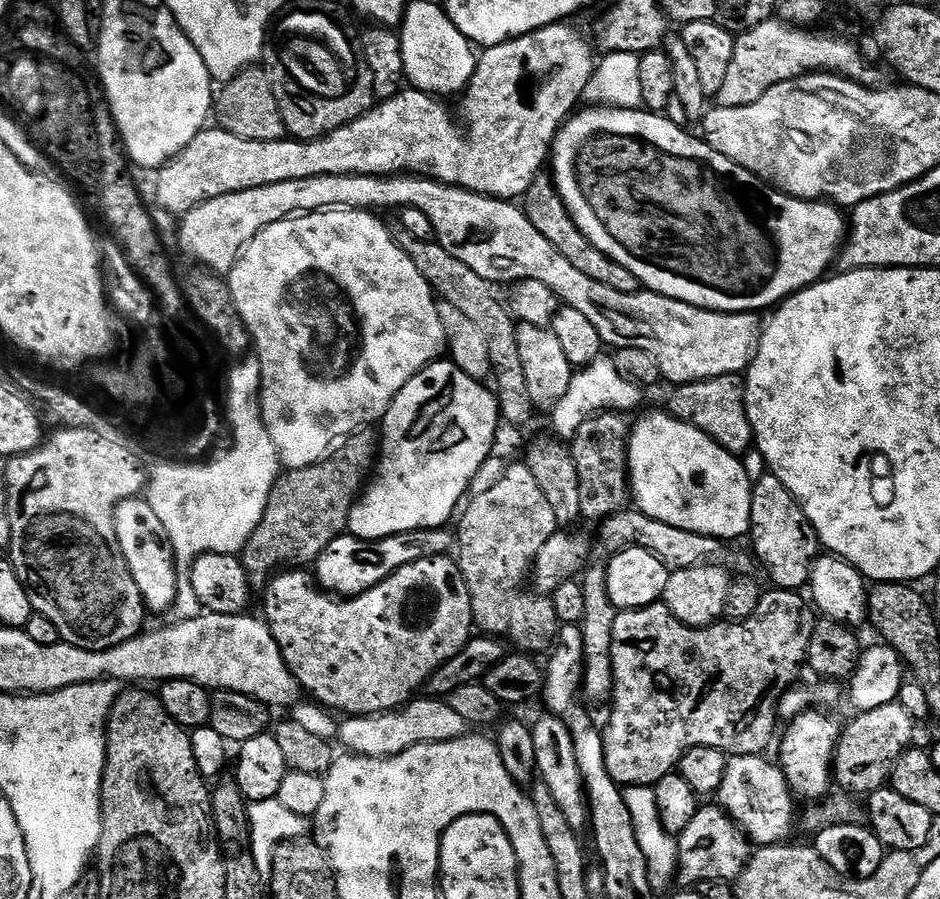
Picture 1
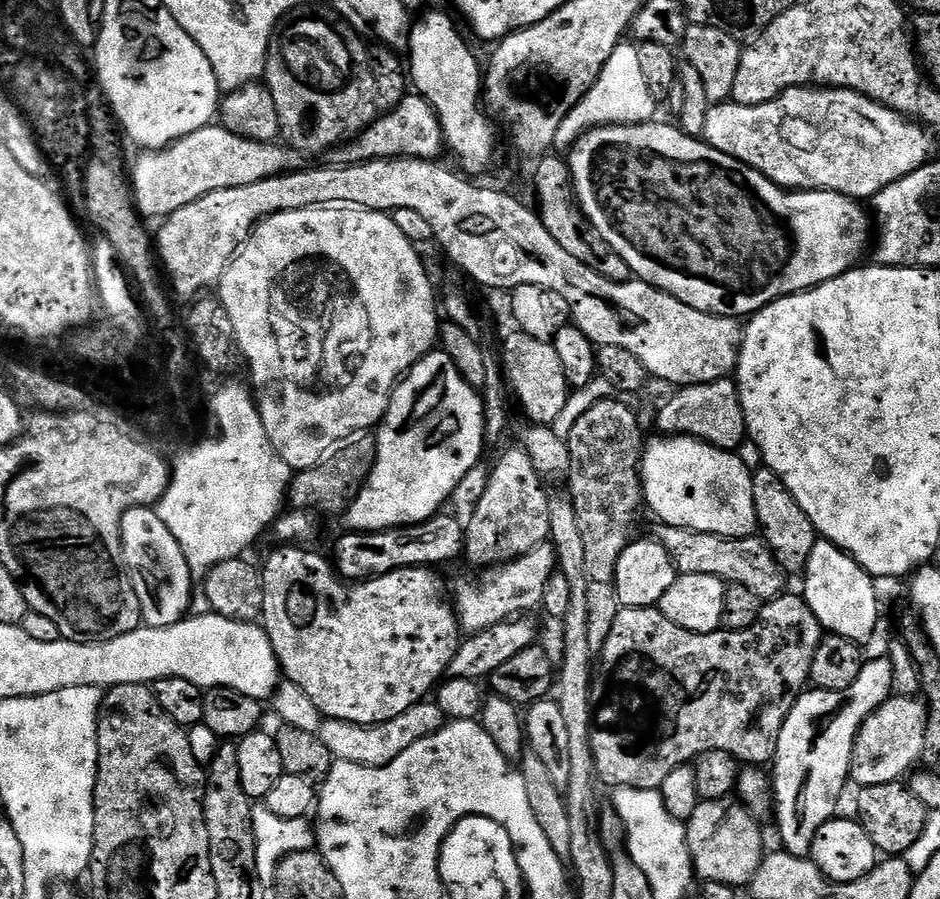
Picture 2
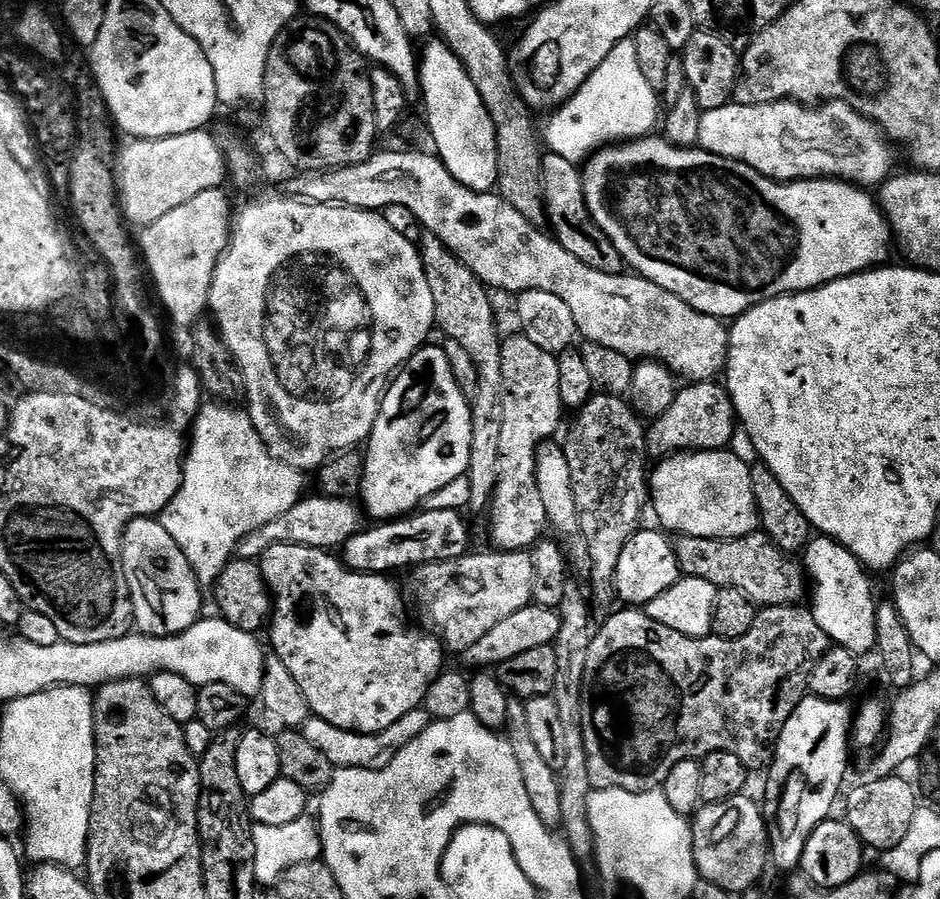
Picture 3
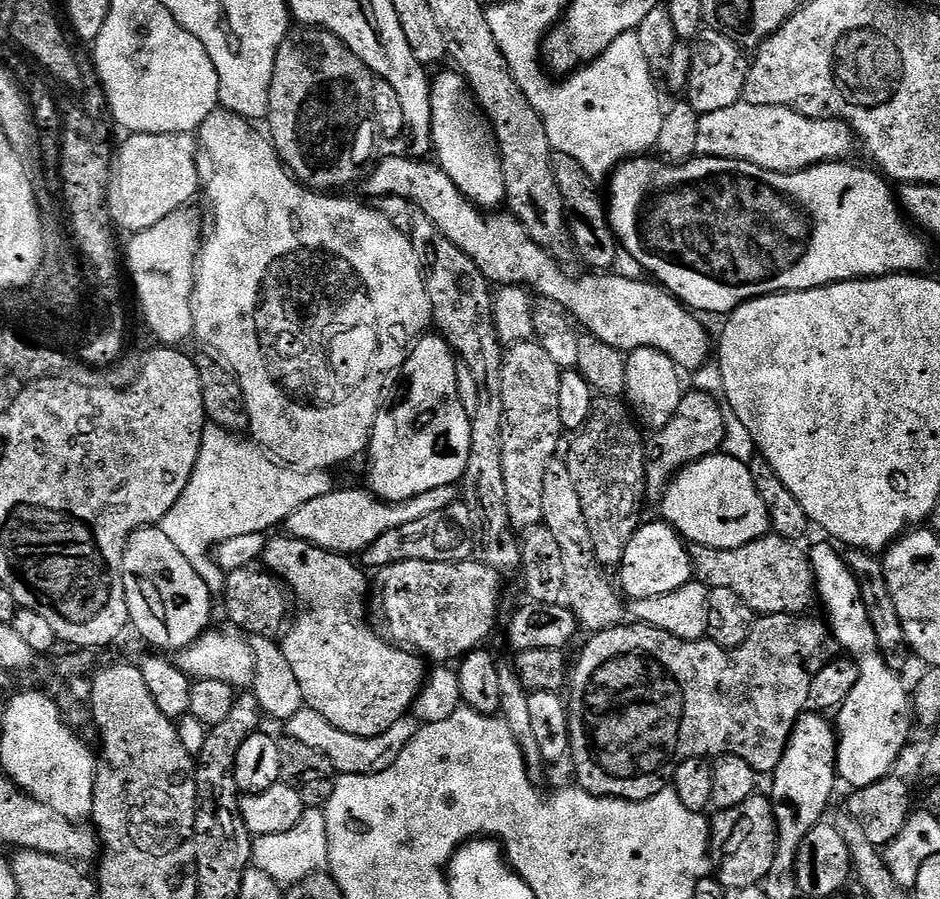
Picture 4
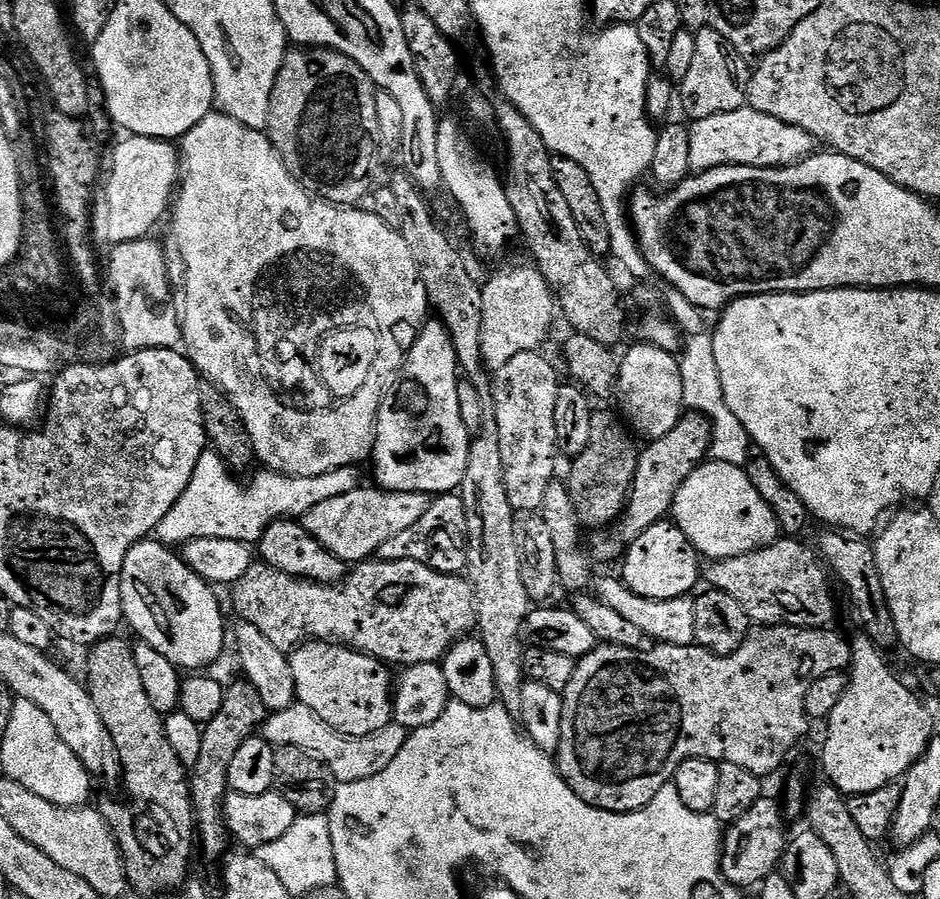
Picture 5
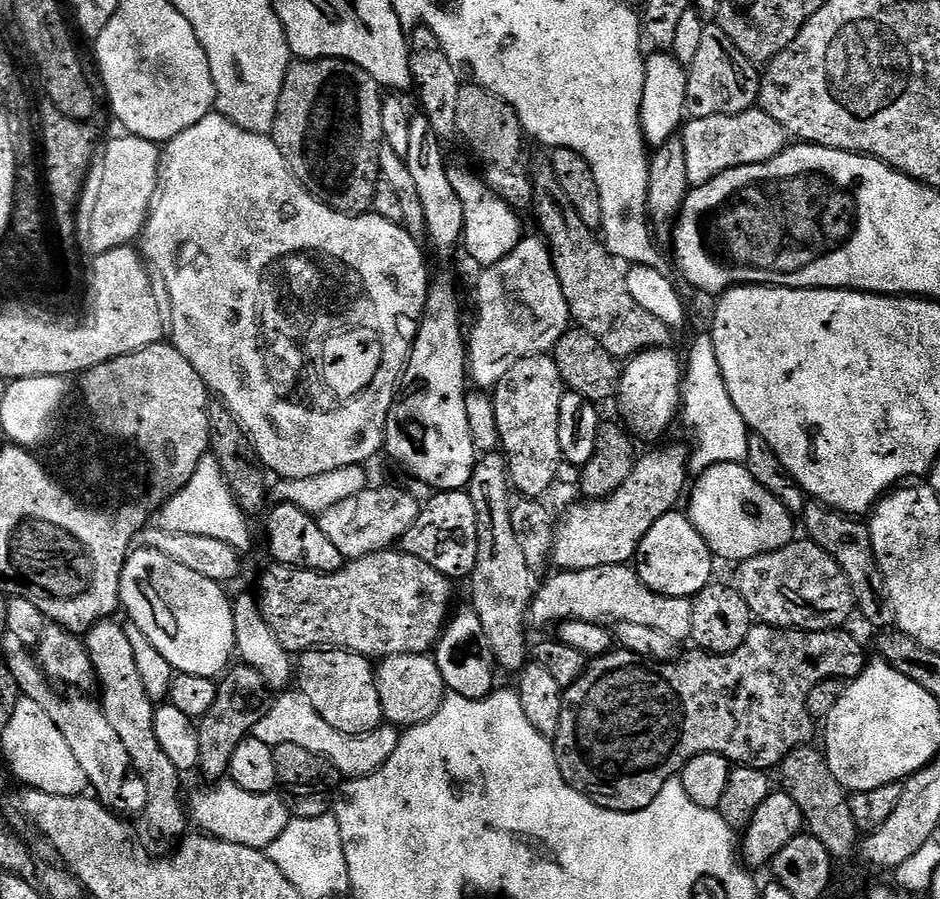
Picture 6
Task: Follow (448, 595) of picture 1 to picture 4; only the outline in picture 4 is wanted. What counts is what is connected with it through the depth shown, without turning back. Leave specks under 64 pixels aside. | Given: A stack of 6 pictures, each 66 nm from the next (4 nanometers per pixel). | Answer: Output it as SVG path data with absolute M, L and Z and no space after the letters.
M280 534L265 543L262 564L287 585L294 597L295 607L297 604L301 608L297 616L295 613L291 617L283 633L282 647L286 662L290 662L290 670L294 670L298 678L298 686L302 686L305 705L318 710L318 714L322 714L330 726L338 726L338 730L346 734L354 734L358 738L374 738L385 730L390 730L394 722L409 715L412 705L416 703L416 695L425 682L426 664L415 652L389 644L369 621L369 625L364 621L370 584L369 581L368 584L364 581L365 569L352 560L355 559L320 549L310 541L300 541L296 537Z

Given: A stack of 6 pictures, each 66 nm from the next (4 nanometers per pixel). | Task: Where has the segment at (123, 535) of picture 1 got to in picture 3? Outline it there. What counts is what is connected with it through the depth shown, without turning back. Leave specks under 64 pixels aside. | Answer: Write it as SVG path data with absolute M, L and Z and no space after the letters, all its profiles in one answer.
M143 516L128 523L120 551L120 565L124 567L124 577L130 590L135 627L145 636L177 636L190 630L190 626L194 626L196 621L201 619L200 595L202 595L202 589L196 580L190 562L186 562L186 554L182 554L182 550L178 550L178 542L174 542L174 538L170 538L170 534L166 534L164 524L158 521L159 519Z

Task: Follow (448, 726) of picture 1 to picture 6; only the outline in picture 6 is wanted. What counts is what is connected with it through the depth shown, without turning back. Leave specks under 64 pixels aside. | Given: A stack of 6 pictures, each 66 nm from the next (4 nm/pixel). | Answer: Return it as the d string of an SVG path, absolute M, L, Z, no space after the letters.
M288 690L277 695L269 703L266 714L262 714L258 726L254 726L250 734L258 738L258 742L266 742L266 746L272 749L287 744L302 746L302 750L310 750L310 754L327 760L341 777L344 775L344 778L348 780L357 780L374 774L382 766L386 766L386 762L390 762L390 754L398 750L402 732L401 729L385 722L379 728L370 730L361 736L342 734L334 730L334 726L330 726L330 722L326 722L322 714L314 710L314 706L308 704L308 699L300 691Z

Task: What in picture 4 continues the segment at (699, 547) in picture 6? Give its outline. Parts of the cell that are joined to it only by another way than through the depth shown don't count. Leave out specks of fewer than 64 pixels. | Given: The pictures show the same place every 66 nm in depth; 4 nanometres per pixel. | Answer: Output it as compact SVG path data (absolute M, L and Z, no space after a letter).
M641 523L630 538L626 554L618 566L621 584L619 587L629 601L670 594L682 586L693 583L692 560L688 556L689 545L671 524L659 523Z

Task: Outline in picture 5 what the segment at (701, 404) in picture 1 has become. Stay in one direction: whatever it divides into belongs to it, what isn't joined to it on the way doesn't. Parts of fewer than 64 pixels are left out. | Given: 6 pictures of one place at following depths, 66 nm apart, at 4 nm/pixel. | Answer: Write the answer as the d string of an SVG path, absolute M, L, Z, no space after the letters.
M688 410L668 434L645 443L640 448L638 470L632 483L632 493L628 496L628 504L624 508L624 515L615 526L600 534L605 536L598 537L596 545L590 548L591 555L597 561L619 561L639 536L646 534L650 526L661 523L671 513L676 491L682 486L682 482L686 482L686 478L690 478L690 474L709 459L711 440L711 421L700 412Z

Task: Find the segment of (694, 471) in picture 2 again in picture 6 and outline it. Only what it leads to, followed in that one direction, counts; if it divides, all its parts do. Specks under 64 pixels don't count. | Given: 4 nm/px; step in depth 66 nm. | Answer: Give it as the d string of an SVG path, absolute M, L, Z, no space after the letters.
M743 463L710 466L695 477L687 500L686 515L710 546L713 557L731 562L749 560L758 554L782 550L794 539L794 517L770 490L754 482Z

